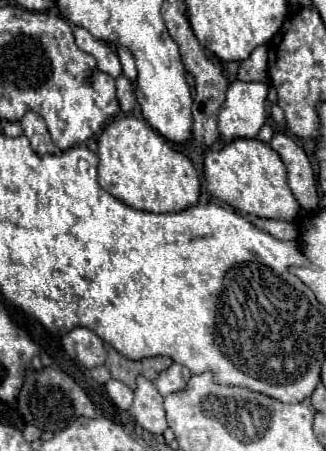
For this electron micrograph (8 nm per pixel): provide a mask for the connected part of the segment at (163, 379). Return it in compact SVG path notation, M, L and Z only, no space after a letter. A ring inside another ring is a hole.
M172 364L170 368L166 368L166 370L162 370L160 374L158 374L158 378L154 380L154 384L156 384L156 388L158 388L158 392L162 394L162 396L166 396L166 394L170 394L170 392L178 392L178 390L182 390L184 386L186 386L186 380L190 380L190 370L184 366L184 364Z

